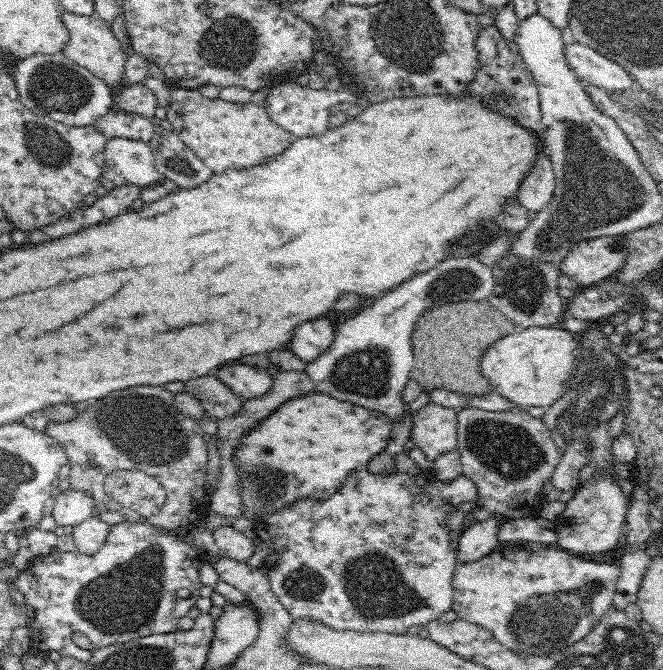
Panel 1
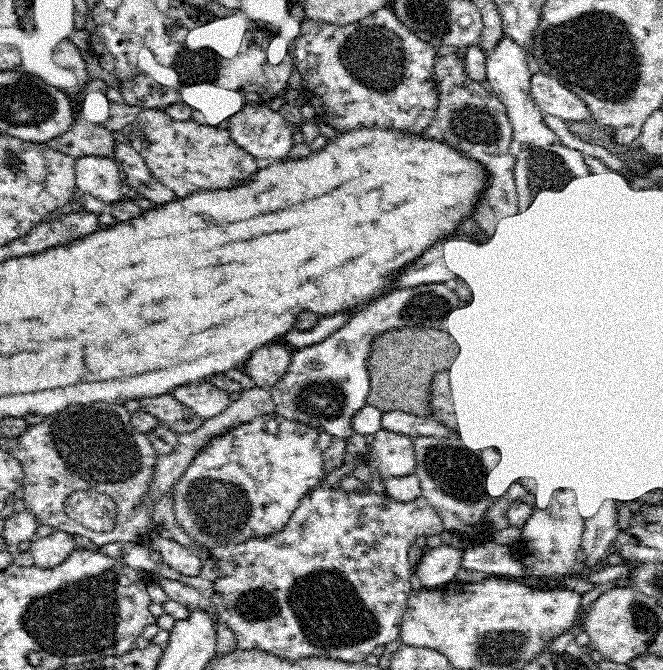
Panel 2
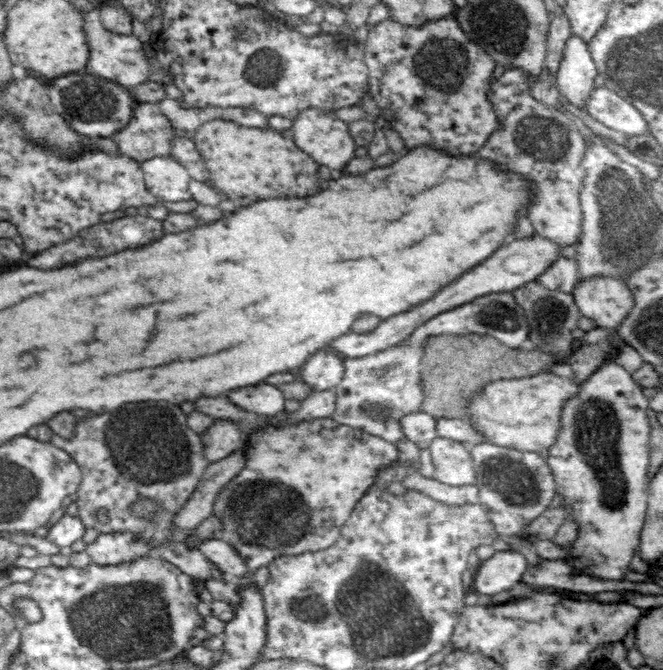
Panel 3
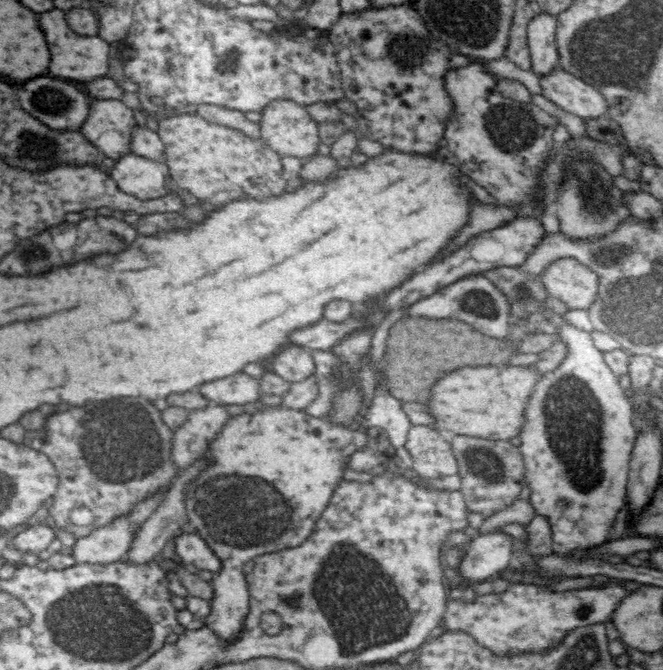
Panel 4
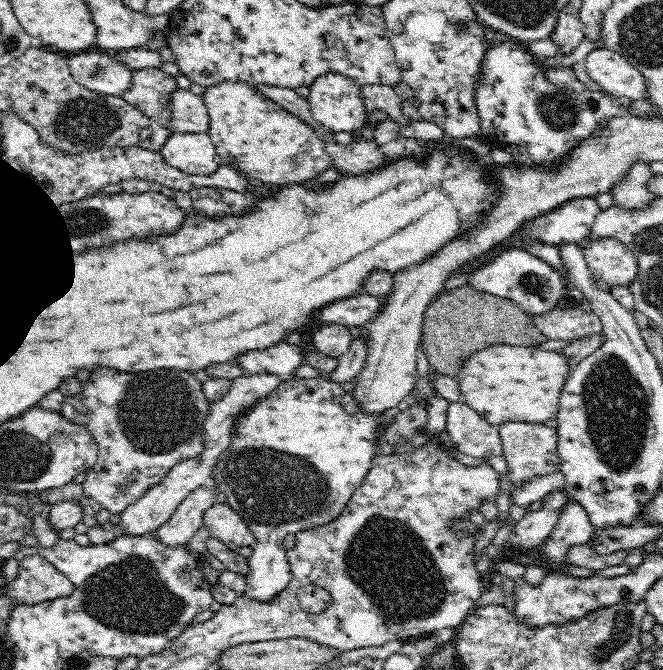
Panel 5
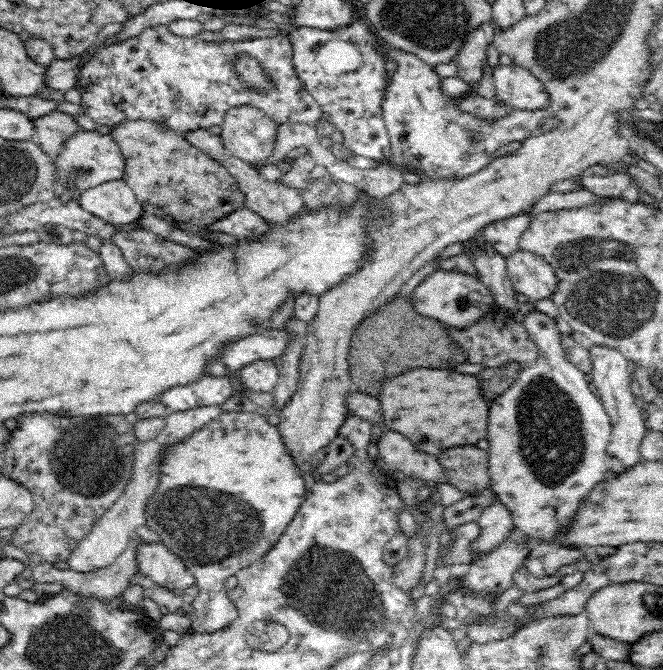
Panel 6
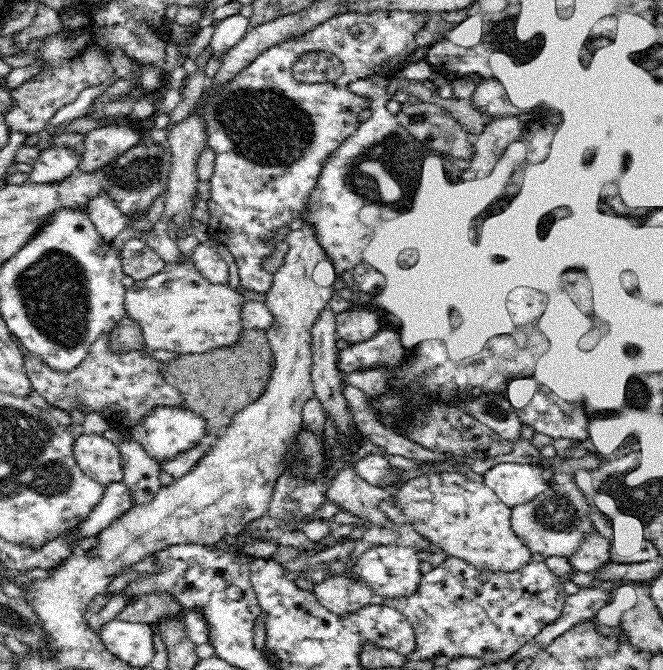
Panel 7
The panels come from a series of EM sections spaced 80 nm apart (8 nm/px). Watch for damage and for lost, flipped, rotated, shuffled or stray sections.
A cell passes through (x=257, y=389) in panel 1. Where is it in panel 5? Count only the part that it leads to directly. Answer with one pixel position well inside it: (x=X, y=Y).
(x=282, y=360)

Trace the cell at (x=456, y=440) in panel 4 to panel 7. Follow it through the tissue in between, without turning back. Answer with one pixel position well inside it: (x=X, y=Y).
(x=137, y=259)

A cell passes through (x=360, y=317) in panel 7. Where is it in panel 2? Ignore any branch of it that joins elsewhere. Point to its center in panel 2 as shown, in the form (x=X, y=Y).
(x=268, y=365)

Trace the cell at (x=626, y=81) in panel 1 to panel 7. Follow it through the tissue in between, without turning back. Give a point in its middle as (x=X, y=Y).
(x=134, y=642)

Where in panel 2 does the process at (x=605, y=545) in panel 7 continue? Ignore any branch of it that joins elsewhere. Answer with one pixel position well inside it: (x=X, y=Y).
(x=88, y=137)

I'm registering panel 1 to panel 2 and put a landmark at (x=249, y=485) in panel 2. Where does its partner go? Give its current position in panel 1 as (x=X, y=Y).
(x=292, y=463)

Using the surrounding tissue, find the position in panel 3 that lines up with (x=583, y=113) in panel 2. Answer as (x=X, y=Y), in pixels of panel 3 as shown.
(x=650, y=128)

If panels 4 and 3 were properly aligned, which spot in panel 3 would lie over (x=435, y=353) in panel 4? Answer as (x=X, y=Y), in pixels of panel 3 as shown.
(x=461, y=365)

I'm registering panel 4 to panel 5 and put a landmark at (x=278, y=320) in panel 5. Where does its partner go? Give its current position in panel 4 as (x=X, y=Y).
(x=234, y=346)

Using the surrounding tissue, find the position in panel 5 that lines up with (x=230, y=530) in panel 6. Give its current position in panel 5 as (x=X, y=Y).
(x=290, y=494)

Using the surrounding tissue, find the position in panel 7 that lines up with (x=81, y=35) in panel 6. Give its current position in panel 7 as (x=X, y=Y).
(x=564, y=649)

